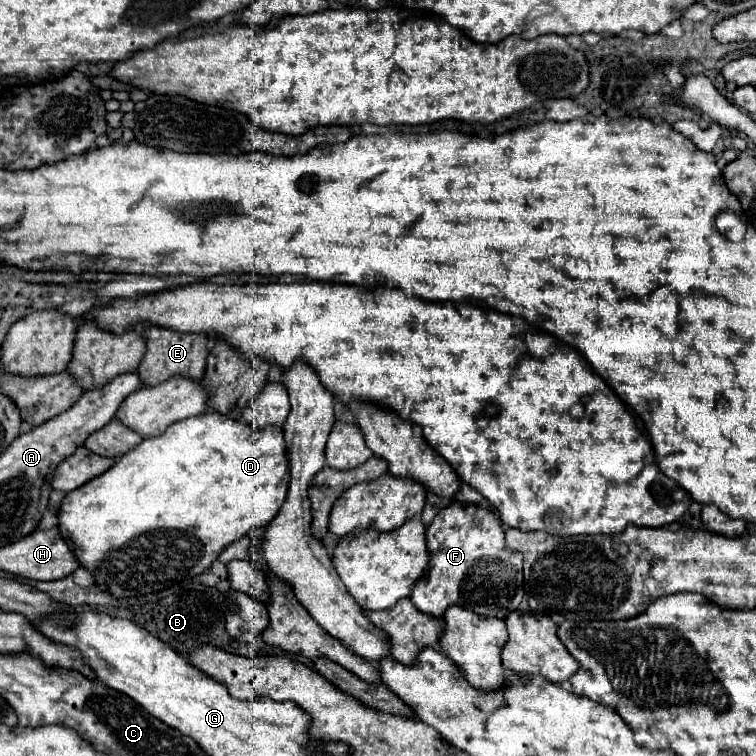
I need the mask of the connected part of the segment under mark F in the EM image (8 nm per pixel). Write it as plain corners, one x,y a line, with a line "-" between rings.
452,501
448,507
440,509
440,513
434,517
432,525
426,531
426,541
432,551
428,573
426,573
426,579
418,581
418,585
414,587
414,591
410,595
410,599
422,613
442,617
450,603
458,603
460,607
470,609
478,615
492,615
492,617
504,619
506,613
516,611
520,607
520,603
524,599
522,553
506,547
502,521
496,511
490,511
490,509
474,505
474,503

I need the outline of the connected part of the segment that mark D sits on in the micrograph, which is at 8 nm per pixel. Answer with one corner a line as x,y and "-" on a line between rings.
208,411
204,415
196,415
190,419
182,419
166,429
166,433
158,437
146,437
140,445
130,449
126,455
116,459
116,463
94,481
86,483
82,489
76,489
74,493
68,493
60,507
60,525
62,525
62,537
72,543
72,552
78,561
88,567
96,575
96,583
100,589
108,589
116,597
130,597
130,595
144,595
152,591
160,591
162,585
178,581
180,577
192,577
210,567
210,563
220,555
220,551
230,545
232,541
238,541
242,535
246,535
252,529
266,527
276,513
280,511
290,483
290,471
288,471
288,449
284,441
284,429
282,425
266,425
262,429
254,429
248,423
242,423
240,419
230,419
218,411

